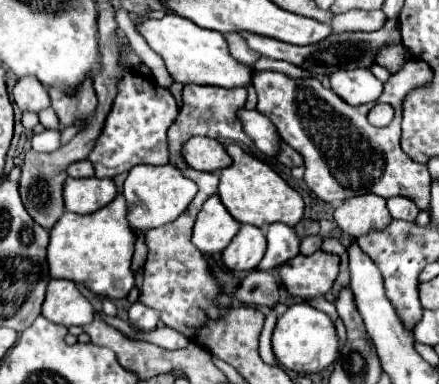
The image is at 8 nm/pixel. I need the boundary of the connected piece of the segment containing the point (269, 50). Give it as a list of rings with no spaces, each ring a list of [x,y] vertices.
[[[387,19],[385,27],[379,29],[379,31],[373,31],[373,33],[333,33],[331,39],[325,39],[323,43],[315,43],[315,45],[305,45],[305,47],[299,47],[299,45],[289,45],[289,43],[283,43],[283,41],[277,41],[277,39],[271,39],[271,37],[265,37],[265,35],[255,35],[255,33],[239,33],[247,45],[257,51],[259,55],[263,57],[269,57],[269,59],[277,59],[277,61],[287,61],[287,63],[293,63],[301,69],[307,69],[311,71],[313,75],[323,75],[323,73],[335,73],[339,69],[359,69],[359,67],[369,67],[373,63],[373,57],[377,53],[377,49],[381,45],[387,45],[389,41],[397,41],[401,35],[399,35],[399,23],[397,19]]]

